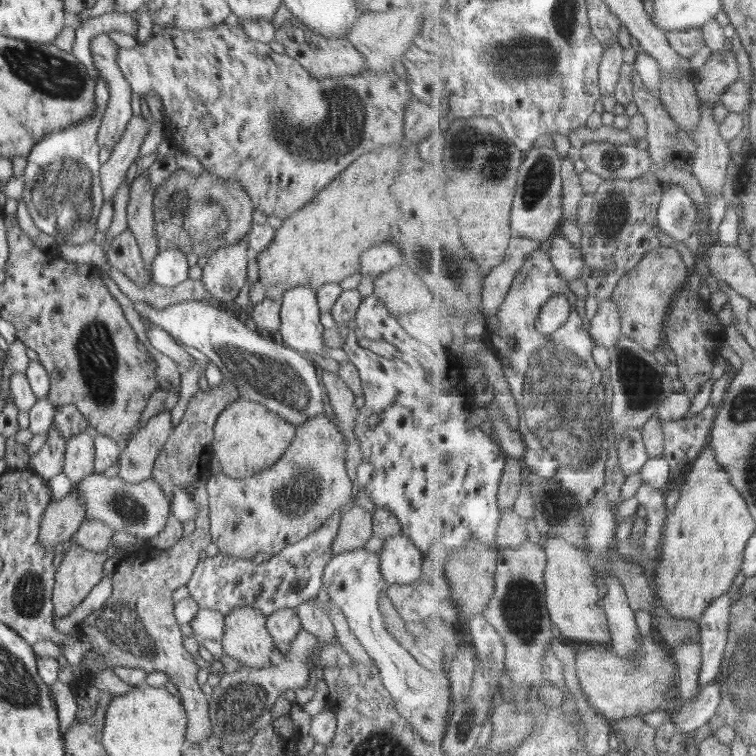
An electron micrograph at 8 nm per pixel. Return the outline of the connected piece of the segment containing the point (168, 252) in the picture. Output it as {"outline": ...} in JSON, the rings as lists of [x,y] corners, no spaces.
{"outline":[[[178,247],[160,249],[151,264],[151,278],[156,284],[171,287],[188,277],[187,256]]]}

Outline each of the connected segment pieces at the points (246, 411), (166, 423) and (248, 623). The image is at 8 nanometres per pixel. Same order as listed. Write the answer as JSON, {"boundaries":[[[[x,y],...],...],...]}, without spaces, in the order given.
{"boundaries":[[[[239,398],[218,415],[213,429],[214,458],[224,475],[234,479],[246,479],[273,467],[290,447],[296,434],[297,428],[294,428],[294,424],[288,424],[260,402],[244,402]]],[[[166,409],[152,417],[122,445],[118,462],[118,477],[122,481],[136,484],[153,478],[156,460],[173,433],[171,411]]],[[[252,605],[233,608],[230,614],[226,616],[225,631],[220,640],[223,652],[234,660],[239,660],[244,667],[259,669],[268,666],[270,664],[270,654],[272,654],[276,644],[267,631],[266,619],[267,617]]]]}

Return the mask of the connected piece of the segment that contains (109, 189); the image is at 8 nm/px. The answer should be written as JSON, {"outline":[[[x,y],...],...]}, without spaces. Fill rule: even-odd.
{"outline":[[[141,114],[133,116],[110,157],[99,167],[104,203],[113,199],[117,188],[125,181],[126,172],[135,162],[151,124]]]}

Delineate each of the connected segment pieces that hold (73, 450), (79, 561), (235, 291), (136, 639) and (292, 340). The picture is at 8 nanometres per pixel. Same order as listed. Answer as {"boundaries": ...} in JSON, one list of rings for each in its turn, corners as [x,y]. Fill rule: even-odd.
{"boundaries":[[[[85,431],[66,442],[62,472],[72,484],[94,472],[94,452],[94,438]]],[[[69,542],[66,554],[55,574],[53,612],[56,618],[65,617],[78,606],[96,584],[102,580],[103,564],[110,552],[92,552]]],[[[242,239],[236,244],[217,248],[208,256],[201,281],[212,294],[215,303],[220,302],[220,306],[228,307],[240,294],[248,278],[246,248],[246,240]]],[[[206,475],[196,477],[185,488],[189,493],[189,497],[197,502],[199,511],[195,519],[196,530],[189,537],[182,538],[177,542],[174,548],[166,550],[166,552],[158,552],[156,558],[148,558],[148,550],[142,550],[136,554],[136,558],[128,558],[123,560],[117,565],[117,571],[111,577],[113,584],[112,595],[108,597],[105,605],[98,611],[93,611],[88,617],[80,623],[78,631],[84,633],[86,638],[90,638],[92,648],[106,652],[110,660],[114,662],[114,658],[118,660],[116,664],[132,664],[143,668],[147,673],[150,672],[163,672],[170,682],[178,688],[181,694],[181,703],[184,705],[187,714],[187,729],[185,740],[187,744],[202,744],[211,735],[211,720],[209,717],[209,701],[206,694],[200,689],[197,682],[198,664],[192,654],[182,645],[182,632],[180,625],[176,622],[173,613],[174,602],[171,594],[180,588],[182,585],[188,584],[193,570],[197,565],[200,552],[204,551],[211,543],[210,540],[210,519],[209,519],[209,506],[206,494]]],[[[295,286],[287,290],[281,299],[282,306],[280,309],[281,326],[278,328],[277,337],[286,347],[299,351],[310,356],[311,353],[315,356],[317,353],[323,354],[324,348],[322,342],[322,332],[324,327],[320,323],[320,307],[317,301],[317,291],[312,287]]]]}

